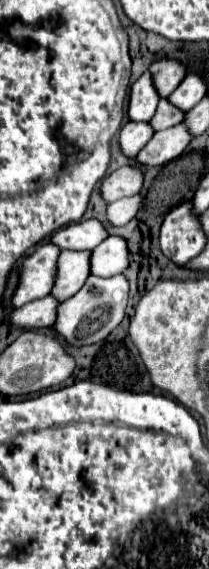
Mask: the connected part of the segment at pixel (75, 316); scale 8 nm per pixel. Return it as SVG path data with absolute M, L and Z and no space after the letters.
M116 274L112 278L90 276L72 298L60 302L56 322L52 324L52 328L54 332L58 332L58 336L62 336L68 344L76 348L96 344L104 340L124 320L126 306L128 306L128 280L122 274Z

